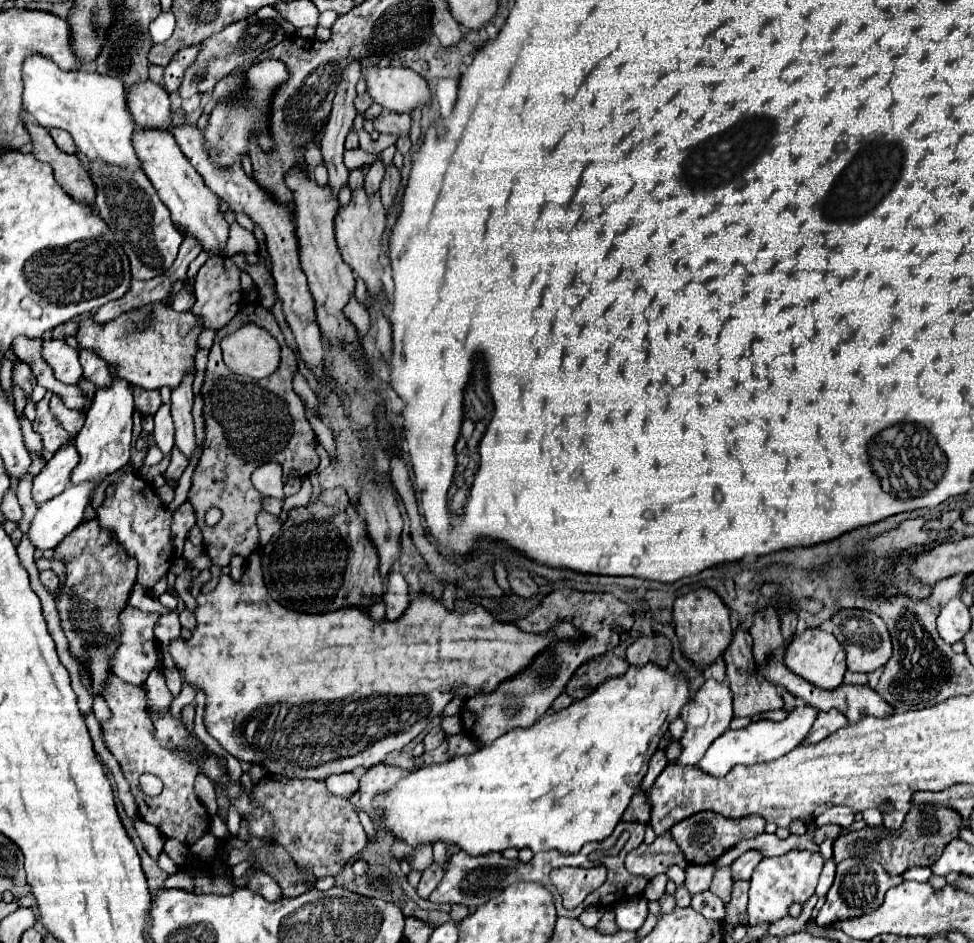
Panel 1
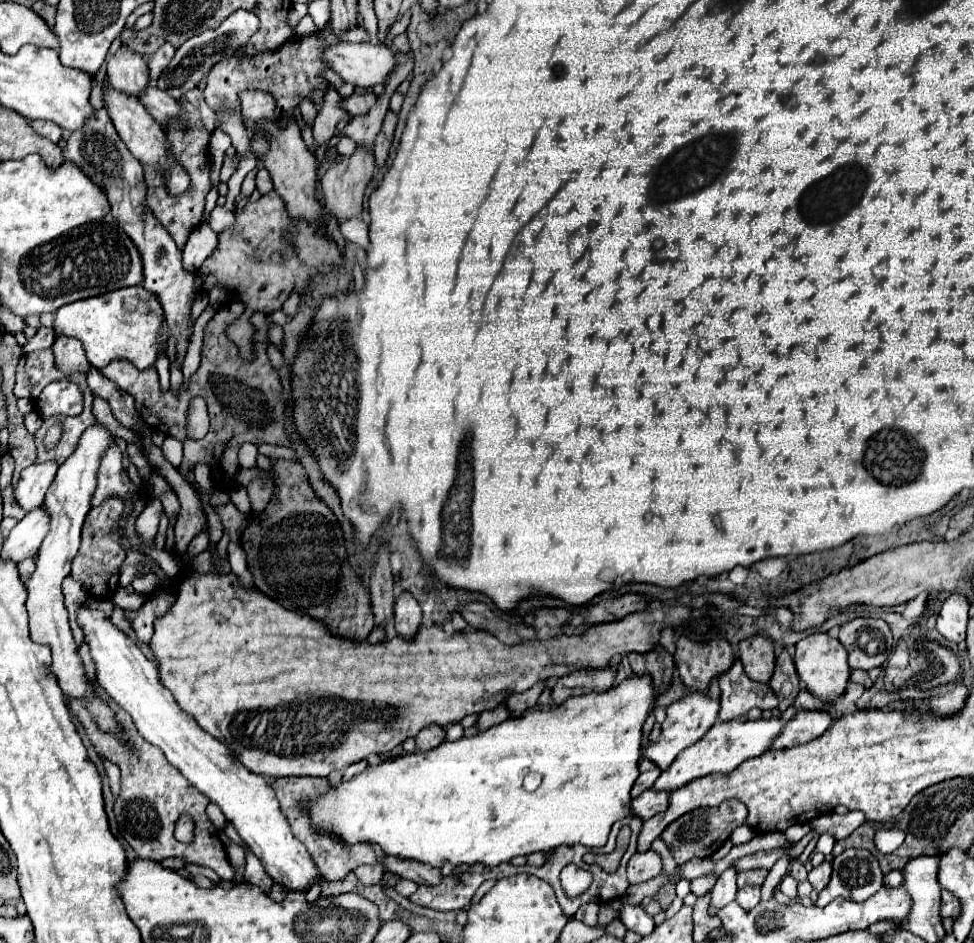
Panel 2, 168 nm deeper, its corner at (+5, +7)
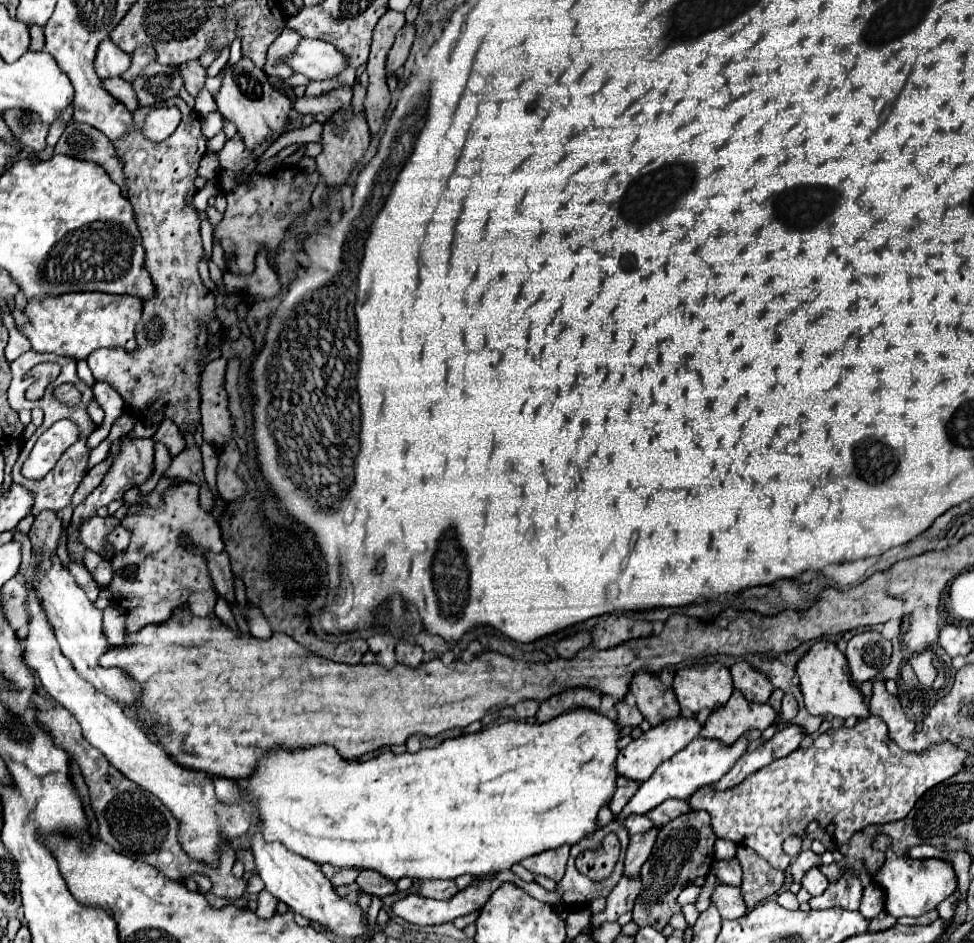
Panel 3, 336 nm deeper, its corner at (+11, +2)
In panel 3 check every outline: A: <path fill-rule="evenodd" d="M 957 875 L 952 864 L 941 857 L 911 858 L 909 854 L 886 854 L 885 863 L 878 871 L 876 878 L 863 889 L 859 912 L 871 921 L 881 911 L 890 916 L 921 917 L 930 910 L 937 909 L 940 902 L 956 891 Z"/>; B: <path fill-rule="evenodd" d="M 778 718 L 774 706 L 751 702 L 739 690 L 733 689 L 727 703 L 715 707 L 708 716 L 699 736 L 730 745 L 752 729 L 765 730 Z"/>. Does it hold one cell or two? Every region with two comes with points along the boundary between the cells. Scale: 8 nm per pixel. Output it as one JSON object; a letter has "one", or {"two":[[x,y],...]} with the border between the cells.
{"A":{"two":[[872,880],[883,891],[884,910]]},"B":"one"}

